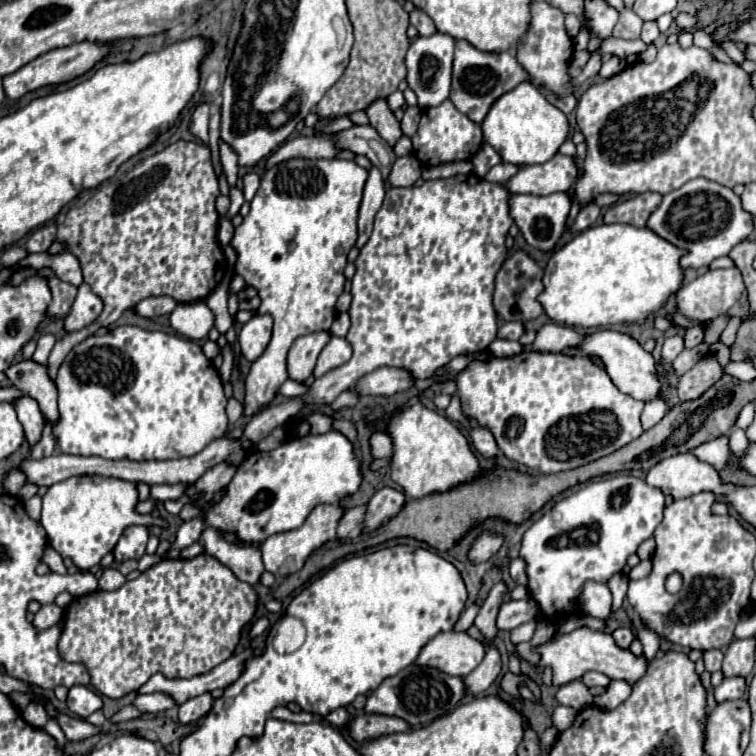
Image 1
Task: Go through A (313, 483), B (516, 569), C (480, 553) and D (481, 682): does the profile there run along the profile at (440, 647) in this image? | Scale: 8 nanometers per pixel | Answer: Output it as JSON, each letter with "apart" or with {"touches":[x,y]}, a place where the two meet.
{"A":"apart","B":"apart","C":"apart","D":{"touches":[479,664]}}

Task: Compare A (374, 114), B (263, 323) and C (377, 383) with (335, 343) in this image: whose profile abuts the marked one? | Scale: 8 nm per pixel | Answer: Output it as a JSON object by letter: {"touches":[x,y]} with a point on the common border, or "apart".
{"A":"apart","B":"apart","C":"apart"}

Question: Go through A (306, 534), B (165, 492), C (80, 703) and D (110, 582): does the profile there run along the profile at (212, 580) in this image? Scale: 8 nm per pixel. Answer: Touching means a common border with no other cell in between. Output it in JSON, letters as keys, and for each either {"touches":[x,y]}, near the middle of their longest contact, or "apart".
{"A":"apart","B":"apart","C":{"touches":[95,690]},"D":{"touches":[114,589]}}

